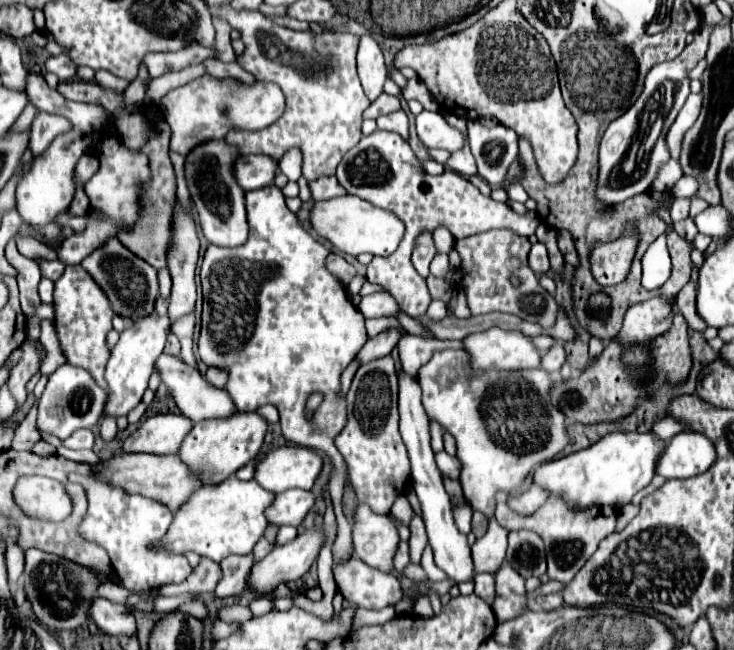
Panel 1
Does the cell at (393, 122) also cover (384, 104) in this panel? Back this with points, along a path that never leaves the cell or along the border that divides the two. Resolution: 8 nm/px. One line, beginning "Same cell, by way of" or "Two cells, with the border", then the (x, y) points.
Two cells, with the border (375, 119), (378, 119), (380, 116), (386, 114), (391, 114), (392, 112), (397, 112), (401, 109)

